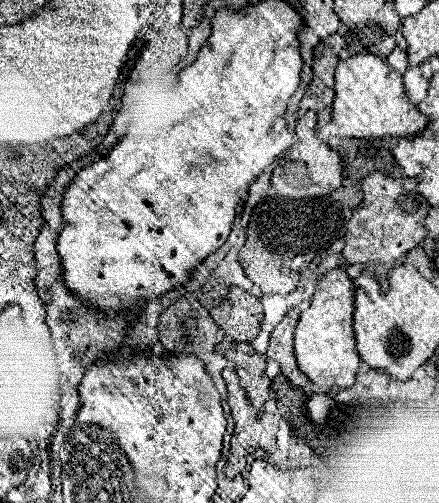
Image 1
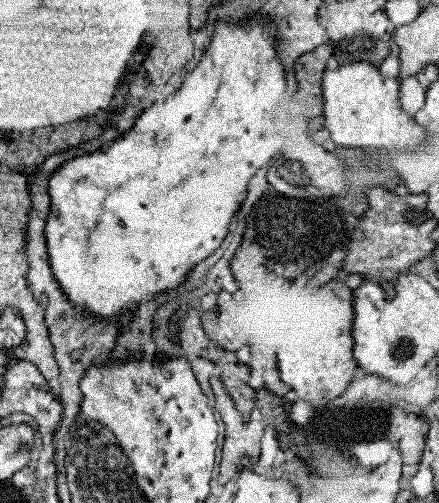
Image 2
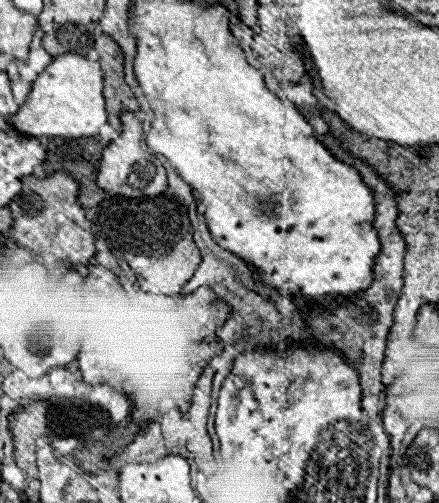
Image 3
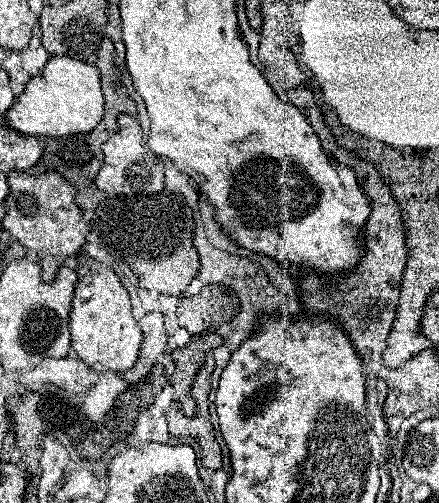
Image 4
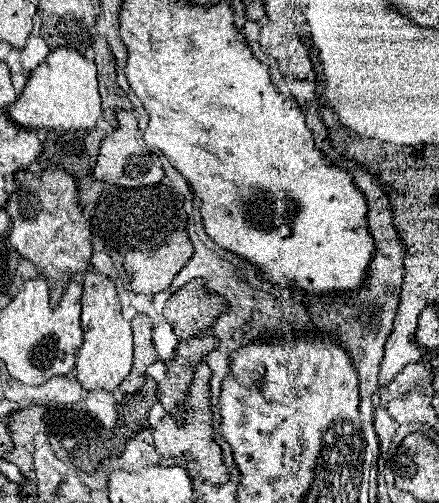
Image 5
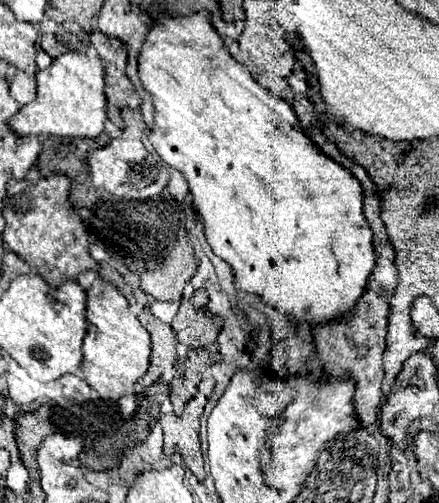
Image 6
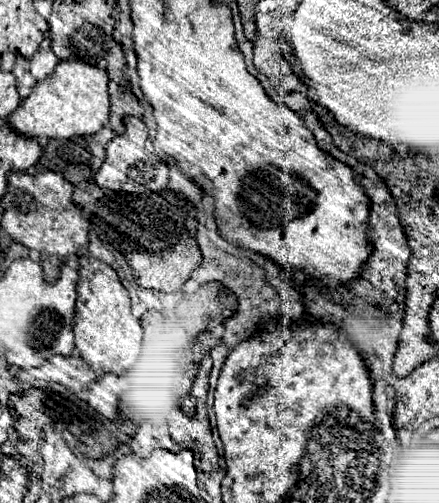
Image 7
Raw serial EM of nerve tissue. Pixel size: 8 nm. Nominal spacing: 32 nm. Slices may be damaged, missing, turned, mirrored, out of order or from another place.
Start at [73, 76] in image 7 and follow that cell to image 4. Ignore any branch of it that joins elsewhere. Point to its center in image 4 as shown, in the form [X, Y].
[65, 99]

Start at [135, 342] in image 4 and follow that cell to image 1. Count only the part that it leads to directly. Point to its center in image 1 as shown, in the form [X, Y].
[323, 344]

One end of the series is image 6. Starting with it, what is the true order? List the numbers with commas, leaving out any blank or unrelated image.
6, 2, 1, 3, 5, 7, 4

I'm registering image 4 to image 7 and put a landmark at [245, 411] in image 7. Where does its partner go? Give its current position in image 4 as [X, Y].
[250, 414]

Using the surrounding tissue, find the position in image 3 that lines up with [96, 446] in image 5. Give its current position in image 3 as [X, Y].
[102, 441]

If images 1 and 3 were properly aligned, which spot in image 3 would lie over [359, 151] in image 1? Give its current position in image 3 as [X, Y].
[79, 151]

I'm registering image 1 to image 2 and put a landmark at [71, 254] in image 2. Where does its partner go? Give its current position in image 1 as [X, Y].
[79, 259]

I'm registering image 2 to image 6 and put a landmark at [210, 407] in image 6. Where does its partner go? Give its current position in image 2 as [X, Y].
[214, 409]

